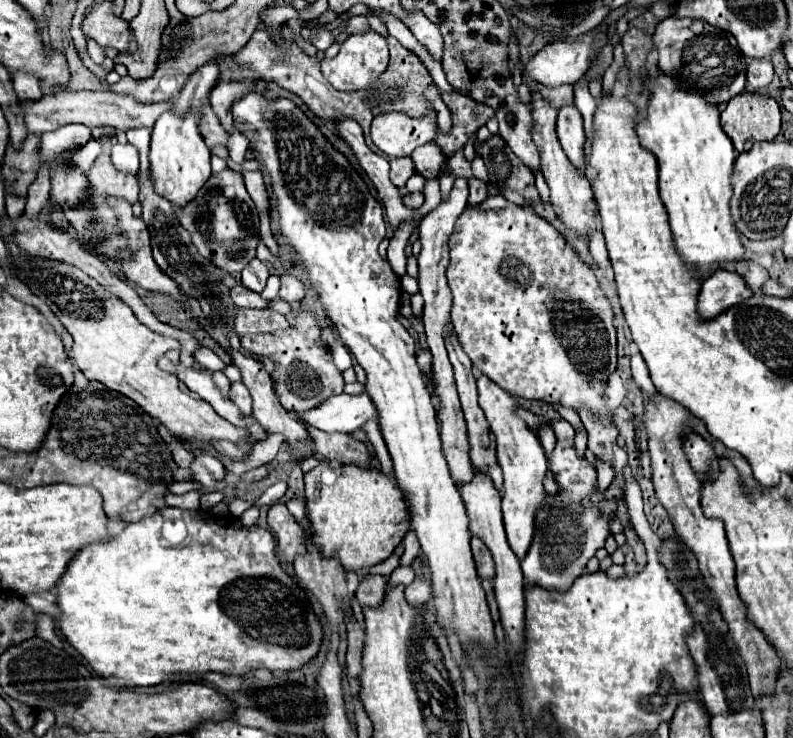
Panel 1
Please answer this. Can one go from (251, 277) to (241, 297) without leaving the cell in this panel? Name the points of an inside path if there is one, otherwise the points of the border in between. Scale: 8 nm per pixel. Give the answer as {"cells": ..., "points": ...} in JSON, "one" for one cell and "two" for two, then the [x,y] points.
{"cells":"two","points":[[239,283],[243,284],[245,287],[247,287],[247,289],[250,289],[251,291],[260,294]]}

